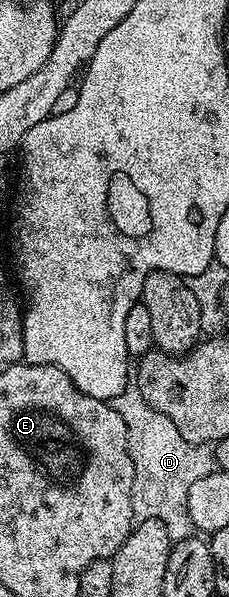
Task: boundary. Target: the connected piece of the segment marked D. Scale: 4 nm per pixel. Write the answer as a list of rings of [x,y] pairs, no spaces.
[[[134,388],[126,389],[118,396],[114,396],[110,404],[114,408],[114,412],[118,412],[118,416],[122,416],[122,424],[126,424],[128,455],[132,458],[136,469],[132,485],[133,519],[162,520],[162,524],[166,524],[166,532],[173,540],[185,537],[193,529],[192,521],[188,515],[186,496],[190,496],[190,484],[202,480],[202,476],[206,476],[213,470],[213,447],[211,445],[199,446],[186,440],[186,436],[182,436],[182,432],[178,432],[178,428],[174,428],[170,416],[162,416],[162,412],[150,408],[150,404],[146,404],[146,400],[142,400],[142,396]]]

